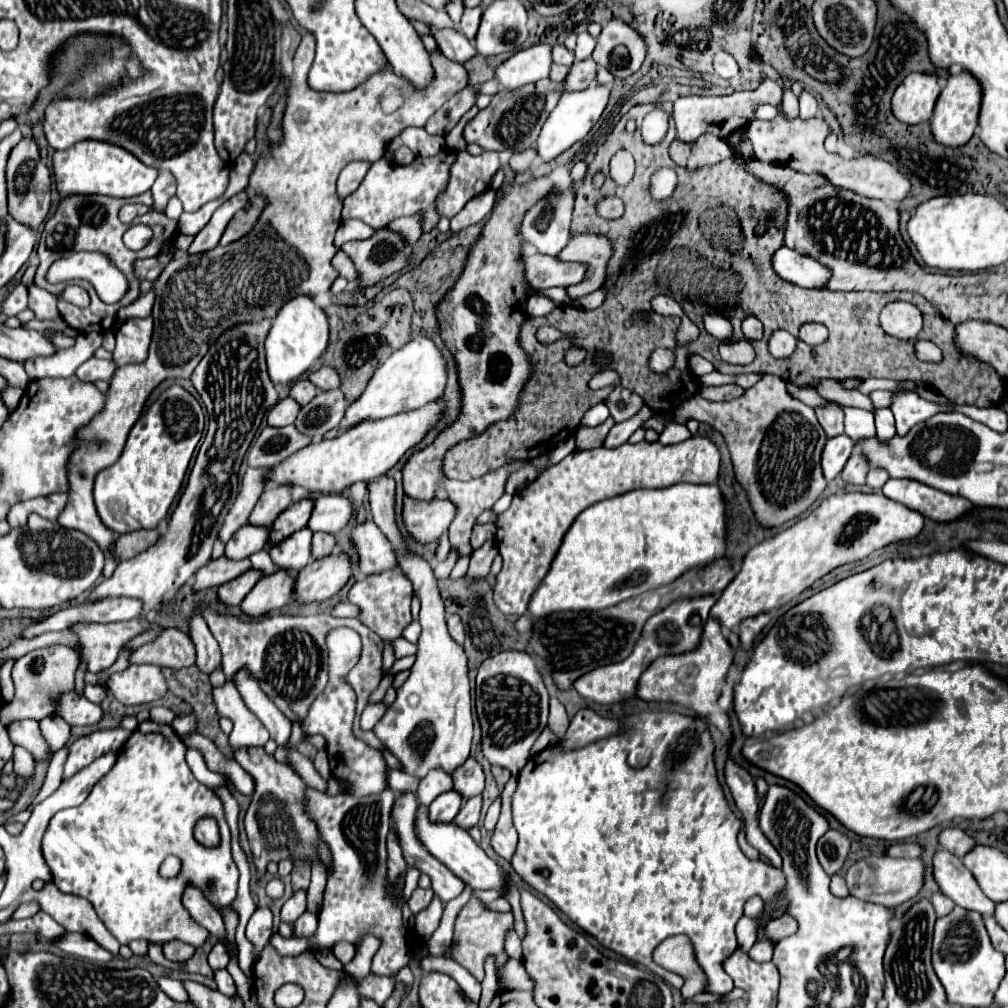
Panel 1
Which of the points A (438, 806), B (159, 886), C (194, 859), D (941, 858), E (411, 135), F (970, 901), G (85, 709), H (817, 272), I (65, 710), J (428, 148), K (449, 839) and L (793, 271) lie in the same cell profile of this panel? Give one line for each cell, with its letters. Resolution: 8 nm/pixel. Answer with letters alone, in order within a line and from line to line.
A
B C
D F
E J
G I
H L
K

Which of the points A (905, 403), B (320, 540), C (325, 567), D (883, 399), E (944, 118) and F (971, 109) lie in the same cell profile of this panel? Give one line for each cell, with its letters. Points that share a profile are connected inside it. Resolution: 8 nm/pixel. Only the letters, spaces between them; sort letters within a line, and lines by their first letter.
A
B
C
D
E F

